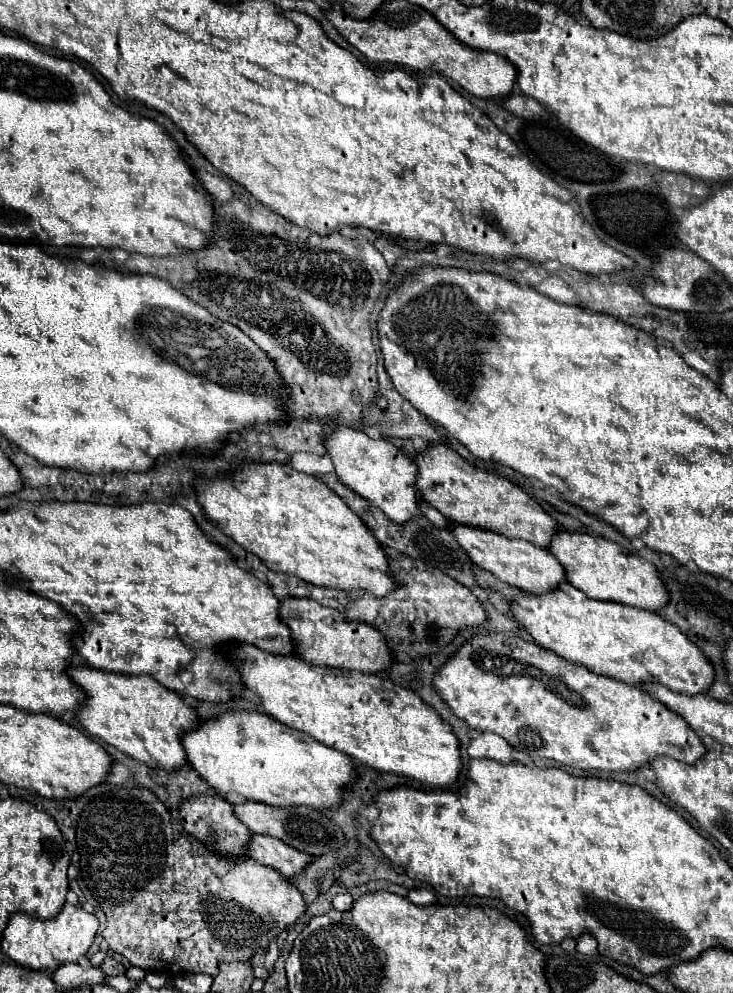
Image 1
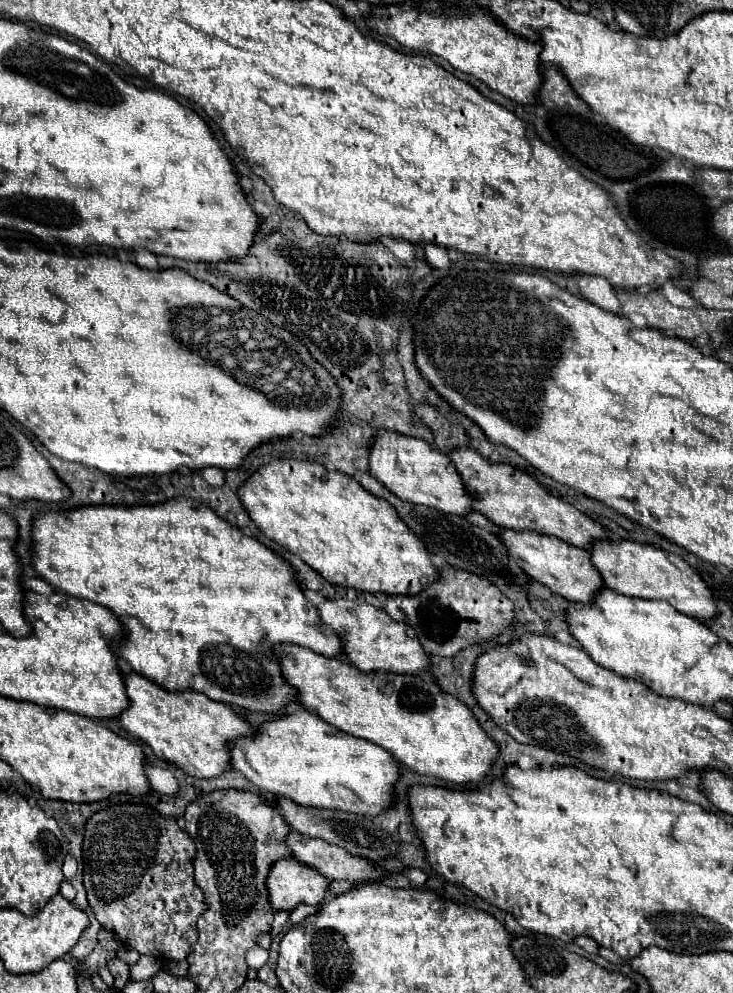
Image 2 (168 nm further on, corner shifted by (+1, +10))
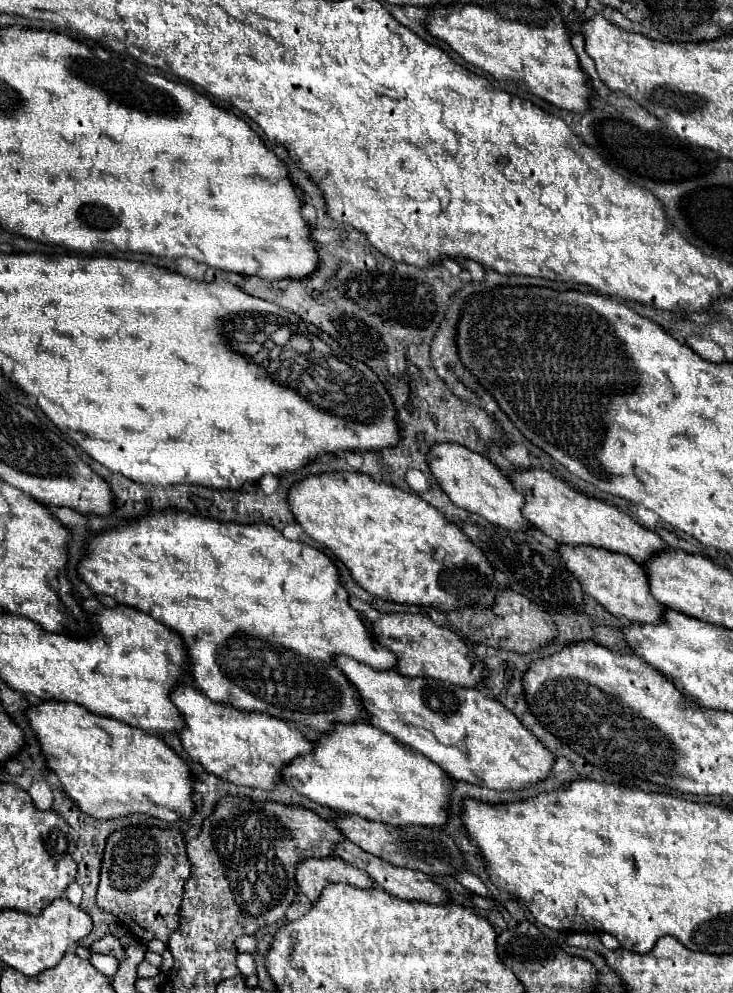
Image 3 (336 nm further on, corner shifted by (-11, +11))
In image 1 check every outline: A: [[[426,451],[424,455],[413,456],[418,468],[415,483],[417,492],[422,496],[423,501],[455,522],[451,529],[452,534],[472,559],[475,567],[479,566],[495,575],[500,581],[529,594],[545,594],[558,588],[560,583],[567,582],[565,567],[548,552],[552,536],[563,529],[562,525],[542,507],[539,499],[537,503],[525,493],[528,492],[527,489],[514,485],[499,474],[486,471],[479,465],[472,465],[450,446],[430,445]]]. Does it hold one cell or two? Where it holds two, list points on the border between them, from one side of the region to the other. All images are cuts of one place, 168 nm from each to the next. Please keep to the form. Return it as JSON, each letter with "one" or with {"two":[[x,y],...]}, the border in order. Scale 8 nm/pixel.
{"A":{"two":[[455,524],[487,528],[504,536],[521,538],[547,548]]}}

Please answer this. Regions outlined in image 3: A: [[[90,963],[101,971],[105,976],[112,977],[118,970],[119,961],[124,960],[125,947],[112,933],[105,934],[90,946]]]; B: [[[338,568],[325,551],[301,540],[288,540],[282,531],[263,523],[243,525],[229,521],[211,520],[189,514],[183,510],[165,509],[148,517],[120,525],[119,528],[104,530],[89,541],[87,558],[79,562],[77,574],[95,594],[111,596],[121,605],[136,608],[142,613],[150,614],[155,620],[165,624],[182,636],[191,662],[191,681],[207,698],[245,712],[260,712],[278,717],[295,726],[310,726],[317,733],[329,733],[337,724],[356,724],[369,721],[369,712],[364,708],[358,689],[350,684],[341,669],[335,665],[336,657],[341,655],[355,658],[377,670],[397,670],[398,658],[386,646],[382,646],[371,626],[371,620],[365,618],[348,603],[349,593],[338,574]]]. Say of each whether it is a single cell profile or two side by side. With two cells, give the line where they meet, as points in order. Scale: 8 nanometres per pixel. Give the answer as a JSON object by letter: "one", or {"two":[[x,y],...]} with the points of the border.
{"A":{"two":[[91,953],[111,954],[119,960]]},"B":"one"}

